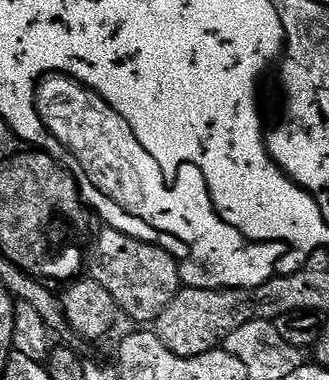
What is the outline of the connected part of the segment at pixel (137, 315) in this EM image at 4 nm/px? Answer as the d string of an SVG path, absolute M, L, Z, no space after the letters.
M105 227L102 230L102 233L97 237L97 242L95 242L95 237L91 245L91 260L88 262L87 269L93 272L90 273L92 280L98 281L103 287L107 287L107 291L111 291L118 310L124 316L126 313L133 321L156 322L157 317L163 311L163 307L167 307L167 303L171 303L171 299L175 299L175 295L181 292L183 288L181 269L177 266L180 265L178 258L173 257L163 247L140 241L118 229Z

